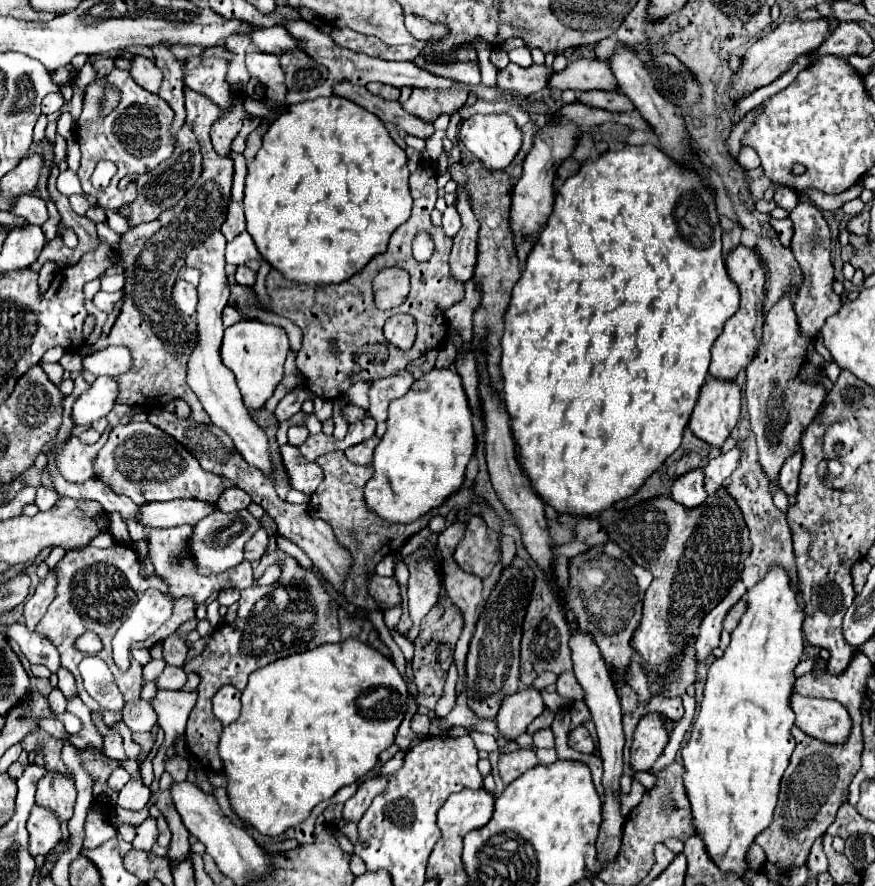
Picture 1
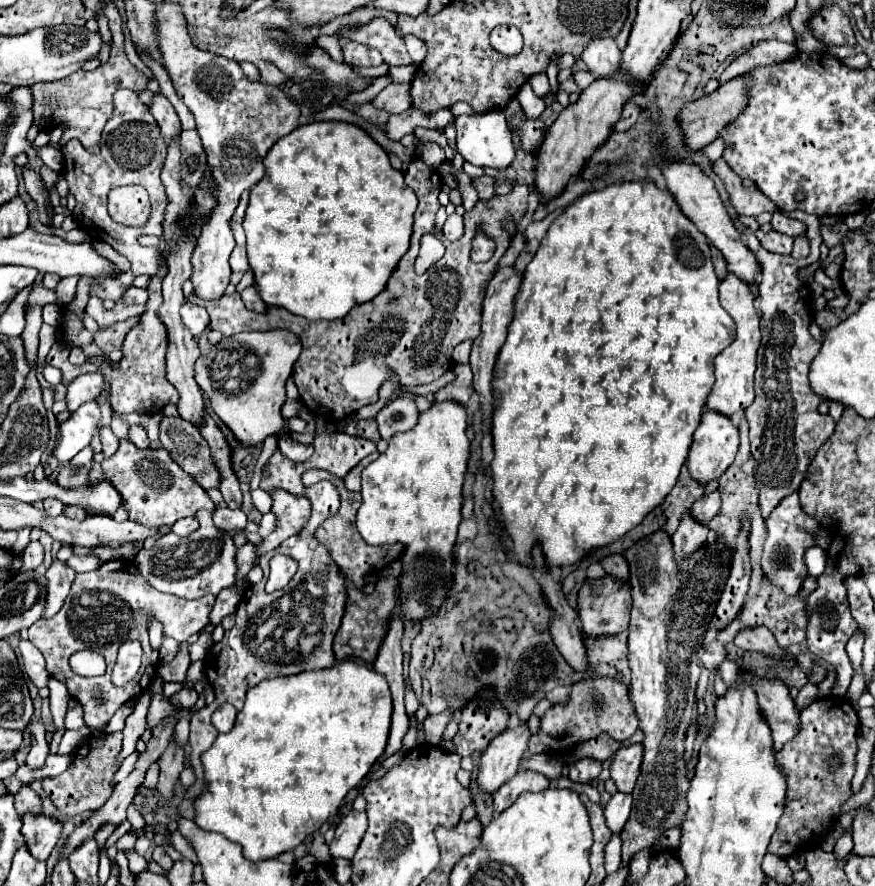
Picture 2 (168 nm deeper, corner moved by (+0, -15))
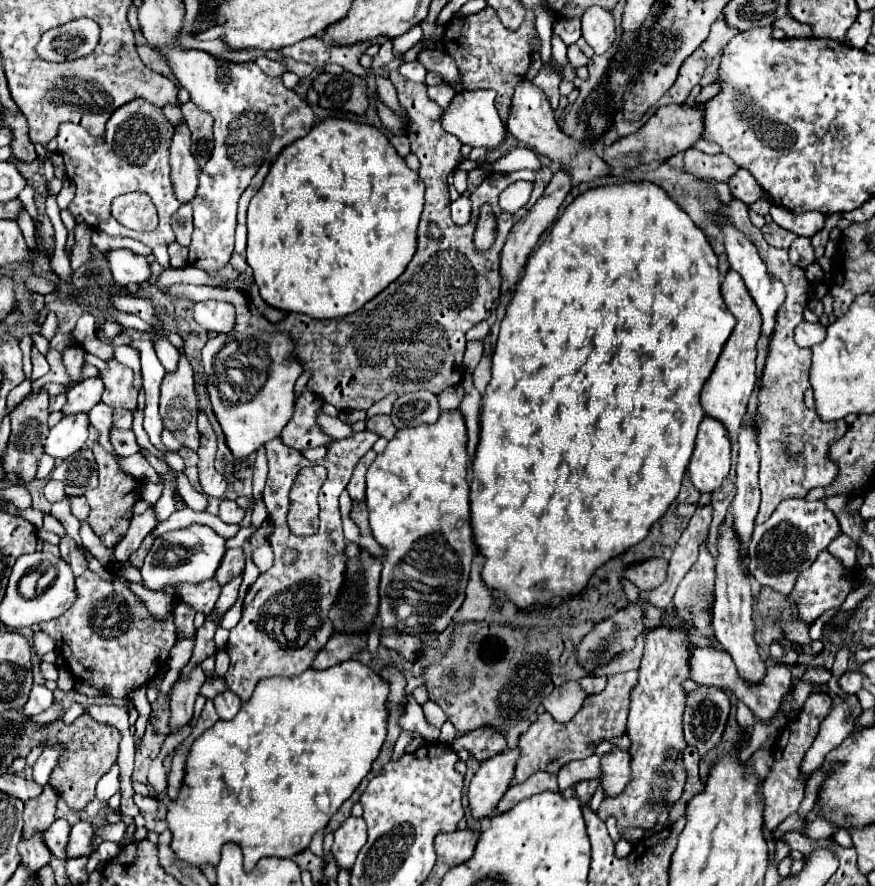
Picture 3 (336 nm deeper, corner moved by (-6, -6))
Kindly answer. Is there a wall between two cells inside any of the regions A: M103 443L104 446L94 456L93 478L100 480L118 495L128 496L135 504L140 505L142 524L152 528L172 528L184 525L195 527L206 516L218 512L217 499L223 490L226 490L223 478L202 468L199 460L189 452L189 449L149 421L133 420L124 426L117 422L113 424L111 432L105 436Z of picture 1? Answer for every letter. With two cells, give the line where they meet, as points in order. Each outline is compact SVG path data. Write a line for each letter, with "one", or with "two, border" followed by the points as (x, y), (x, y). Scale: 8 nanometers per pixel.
A: two, border (215, 503), (194, 498), (176, 498), (166, 501), (152, 501), (140, 505)

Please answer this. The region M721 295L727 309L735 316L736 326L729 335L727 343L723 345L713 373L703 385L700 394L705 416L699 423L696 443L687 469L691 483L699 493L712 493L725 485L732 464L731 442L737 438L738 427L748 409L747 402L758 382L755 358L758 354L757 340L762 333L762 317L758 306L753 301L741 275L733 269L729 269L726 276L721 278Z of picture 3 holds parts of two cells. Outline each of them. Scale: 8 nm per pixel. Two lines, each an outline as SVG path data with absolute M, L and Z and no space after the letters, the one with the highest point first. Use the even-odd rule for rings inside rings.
M729 269L726 276L721 278L721 295L727 309L735 316L736 326L729 335L727 343L723 345L713 373L707 379L706 384L703 385L700 401L705 415L722 422L724 429L727 429L728 437L735 440L739 432L738 427L748 409L747 402L749 402L753 388L758 382L755 358L758 354L757 340L759 340L759 334L762 333L762 317L760 317L758 306L747 290L743 278L733 269Z
M704 416L699 423L696 443L687 473L699 493L713 492L725 485L731 470L731 445L722 422Z

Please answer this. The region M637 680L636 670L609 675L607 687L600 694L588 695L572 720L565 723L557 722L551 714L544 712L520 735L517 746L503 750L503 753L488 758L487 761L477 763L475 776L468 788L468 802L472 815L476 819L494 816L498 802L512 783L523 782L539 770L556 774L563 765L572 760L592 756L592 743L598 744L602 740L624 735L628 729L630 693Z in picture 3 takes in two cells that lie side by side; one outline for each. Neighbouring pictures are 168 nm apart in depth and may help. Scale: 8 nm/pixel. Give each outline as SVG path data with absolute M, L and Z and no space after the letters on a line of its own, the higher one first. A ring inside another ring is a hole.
M636 670L609 675L607 687L600 694L588 695L574 718L565 723L555 721L555 718L547 712L538 715L537 720L520 735L518 740L520 755L512 783L523 782L539 770L556 774L563 765L572 760L582 760L592 756L594 754L594 749L591 748L592 743L598 744L602 740L624 735L628 729L630 693L637 680L638 671Z
M517 745L476 764L475 776L468 788L470 812L476 819L495 815L498 802L507 788L512 786L519 755L520 749Z

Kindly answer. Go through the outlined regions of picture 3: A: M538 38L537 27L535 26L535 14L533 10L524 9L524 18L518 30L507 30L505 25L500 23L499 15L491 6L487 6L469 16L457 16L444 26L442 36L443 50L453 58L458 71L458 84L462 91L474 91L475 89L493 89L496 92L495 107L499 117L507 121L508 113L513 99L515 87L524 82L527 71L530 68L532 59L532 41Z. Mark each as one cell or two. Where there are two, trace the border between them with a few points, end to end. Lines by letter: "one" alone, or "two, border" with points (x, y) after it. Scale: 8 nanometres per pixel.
A: one

